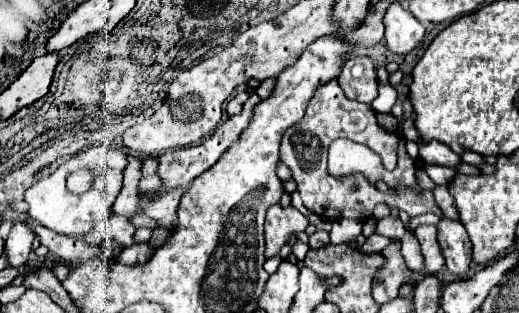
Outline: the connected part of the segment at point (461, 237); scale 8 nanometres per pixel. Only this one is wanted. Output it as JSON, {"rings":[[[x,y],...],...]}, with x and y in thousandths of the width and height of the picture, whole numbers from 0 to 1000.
{"rings":[[[855,696],[844,716],[844,767],[859,824],[859,856],[875,869],[875,882],[894,888],[909,843],[909,780],[894,722]]]}

